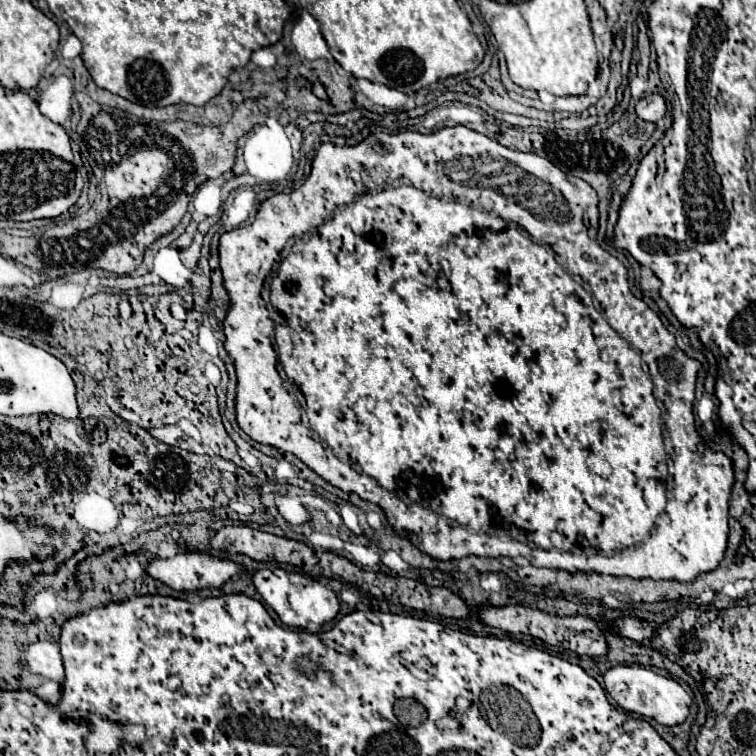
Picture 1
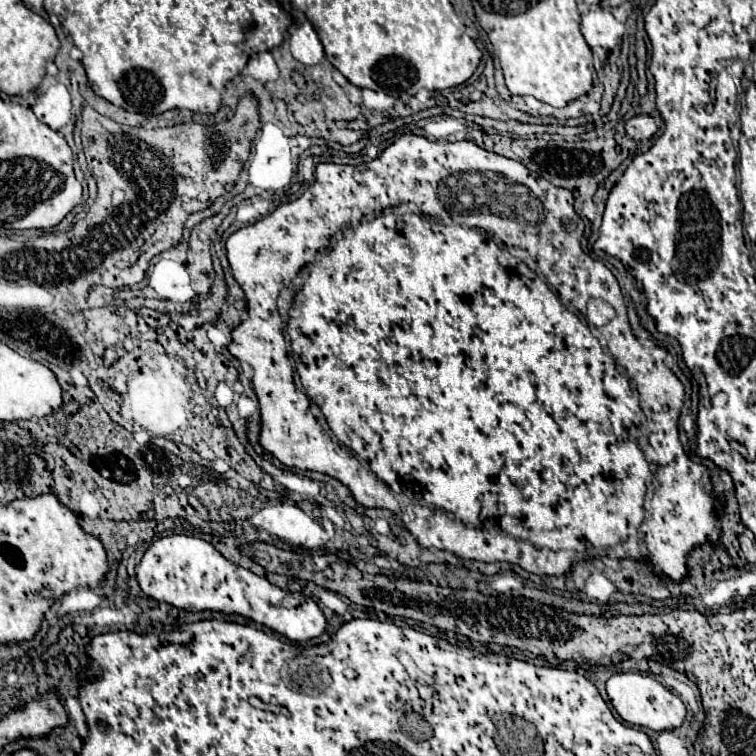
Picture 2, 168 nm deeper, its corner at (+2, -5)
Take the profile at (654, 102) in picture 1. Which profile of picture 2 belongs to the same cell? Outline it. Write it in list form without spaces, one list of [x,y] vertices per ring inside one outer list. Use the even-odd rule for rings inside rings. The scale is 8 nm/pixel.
[[[639,114],[639,116],[633,116],[631,120],[627,120],[625,132],[627,132],[629,138],[643,142],[643,140],[649,140],[657,132],[657,124],[651,116]]]

